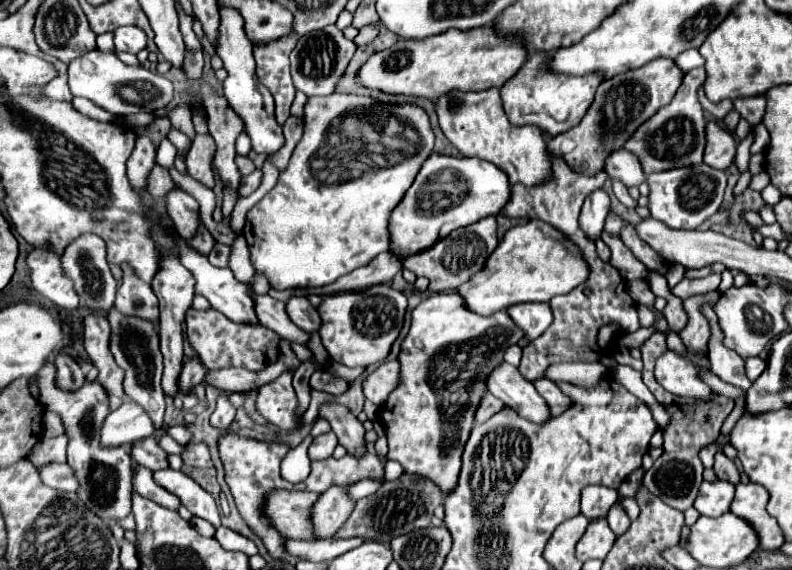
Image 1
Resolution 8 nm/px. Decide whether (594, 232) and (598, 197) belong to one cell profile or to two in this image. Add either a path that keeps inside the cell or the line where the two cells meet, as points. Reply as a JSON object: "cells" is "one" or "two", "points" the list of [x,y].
{"cells":"one","points":[[598,215]]}

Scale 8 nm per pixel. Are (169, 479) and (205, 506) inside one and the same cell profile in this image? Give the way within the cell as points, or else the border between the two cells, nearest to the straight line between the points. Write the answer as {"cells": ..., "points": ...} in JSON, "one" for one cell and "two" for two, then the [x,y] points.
{"cells":"one","points":[[190,490]]}

